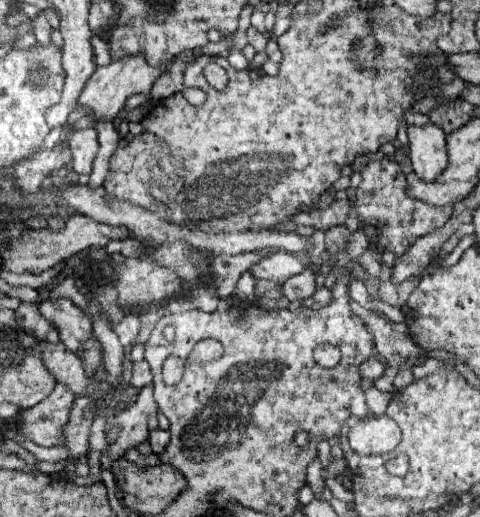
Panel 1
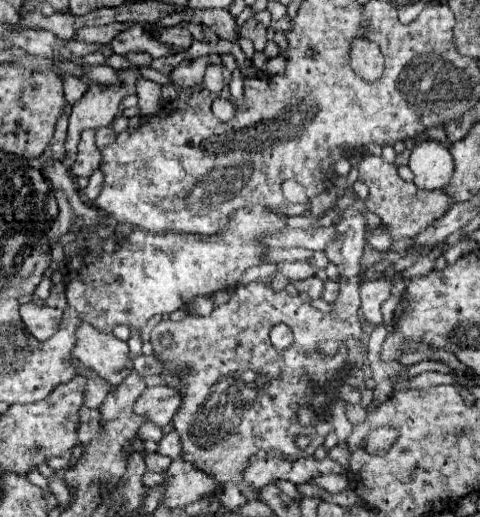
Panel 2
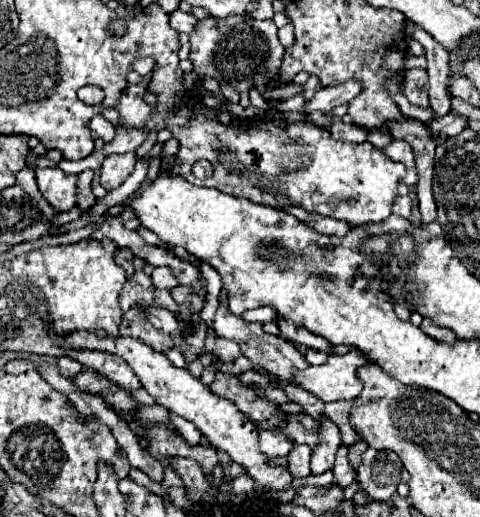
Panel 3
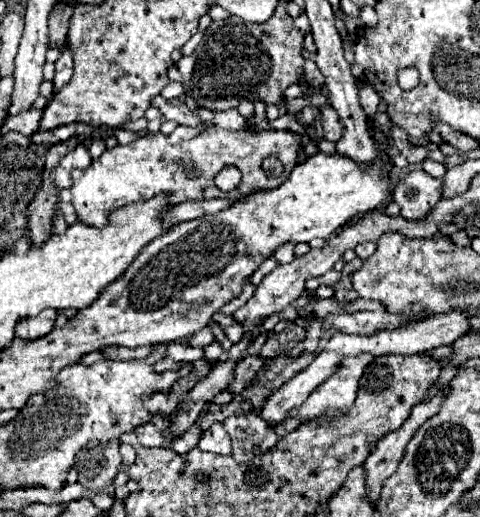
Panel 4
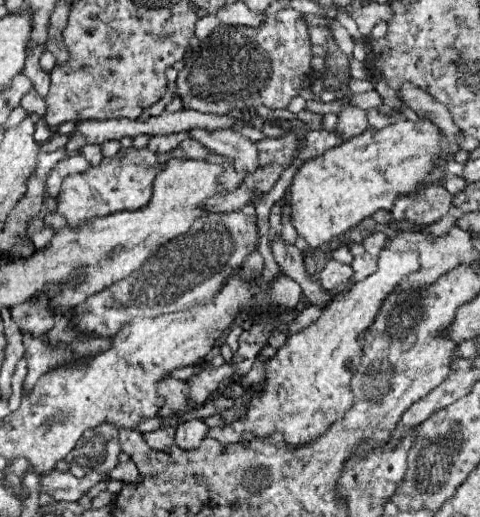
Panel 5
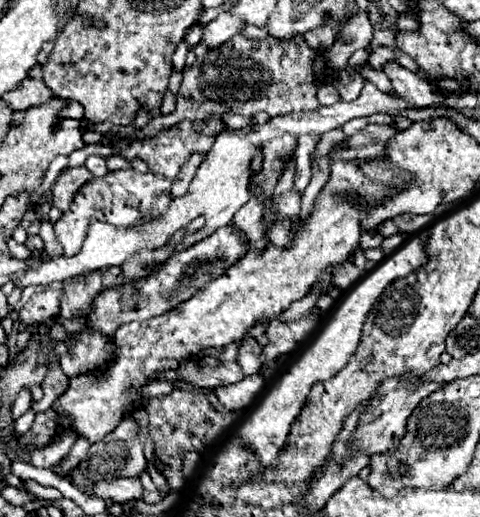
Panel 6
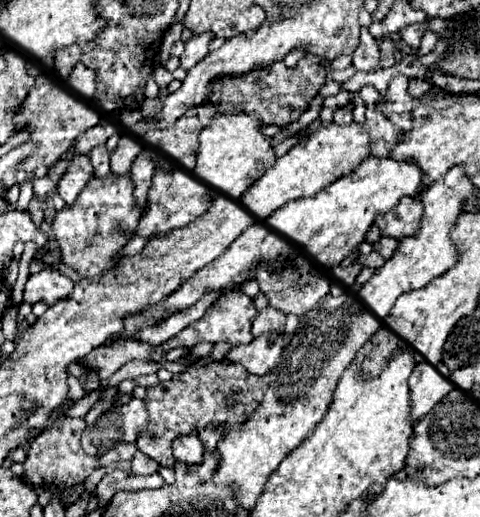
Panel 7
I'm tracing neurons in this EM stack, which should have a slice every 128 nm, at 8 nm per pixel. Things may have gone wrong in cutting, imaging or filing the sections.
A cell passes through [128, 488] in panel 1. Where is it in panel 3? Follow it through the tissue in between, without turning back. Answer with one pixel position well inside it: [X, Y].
[214, 418]

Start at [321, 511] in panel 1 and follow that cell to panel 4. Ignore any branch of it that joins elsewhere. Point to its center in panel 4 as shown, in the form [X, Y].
[383, 462]

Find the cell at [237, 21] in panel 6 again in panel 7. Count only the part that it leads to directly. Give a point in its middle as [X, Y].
[197, 47]

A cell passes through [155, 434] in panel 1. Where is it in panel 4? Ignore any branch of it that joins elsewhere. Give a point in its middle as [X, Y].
[217, 441]

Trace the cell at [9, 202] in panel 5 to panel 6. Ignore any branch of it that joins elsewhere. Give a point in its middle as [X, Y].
[21, 159]

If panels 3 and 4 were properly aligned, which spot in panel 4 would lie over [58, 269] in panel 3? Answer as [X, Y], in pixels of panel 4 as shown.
[421, 269]

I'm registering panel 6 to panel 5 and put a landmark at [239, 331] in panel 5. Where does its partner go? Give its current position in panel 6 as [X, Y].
[252, 343]

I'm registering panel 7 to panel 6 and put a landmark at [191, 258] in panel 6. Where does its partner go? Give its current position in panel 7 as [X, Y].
[189, 242]

